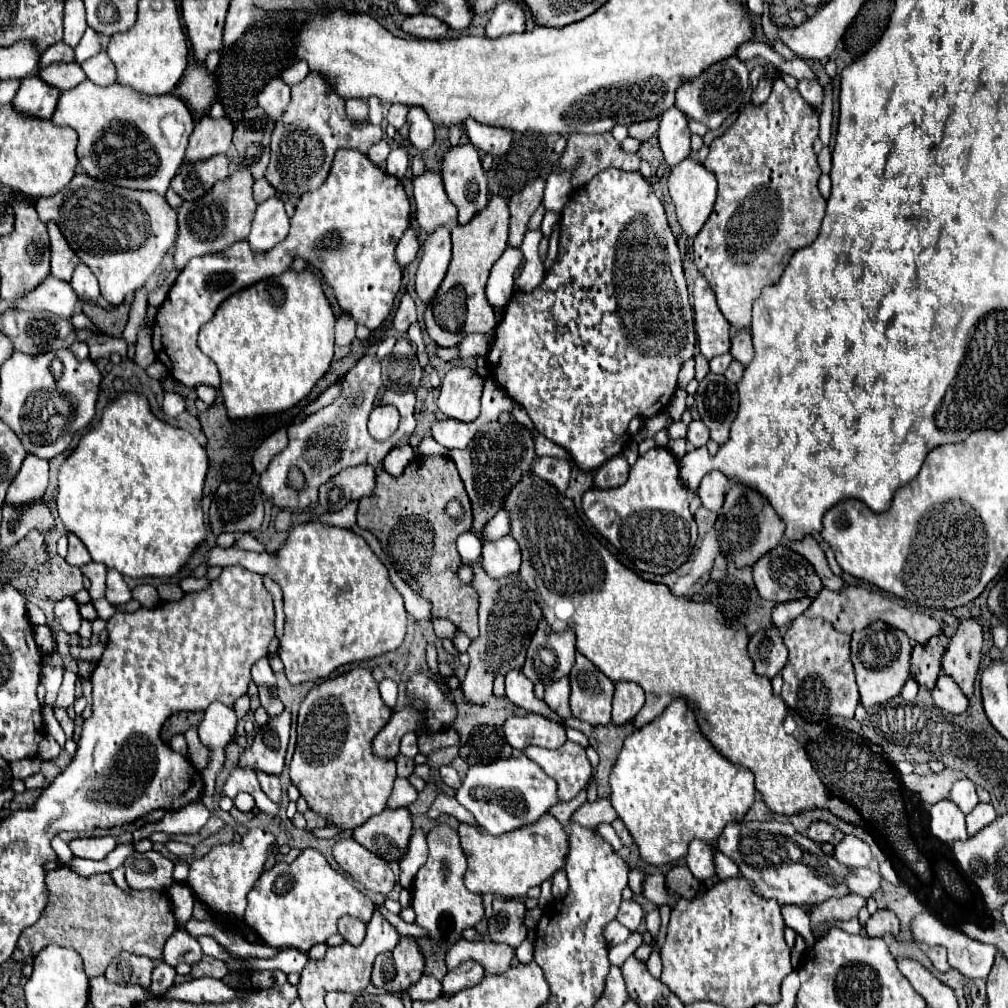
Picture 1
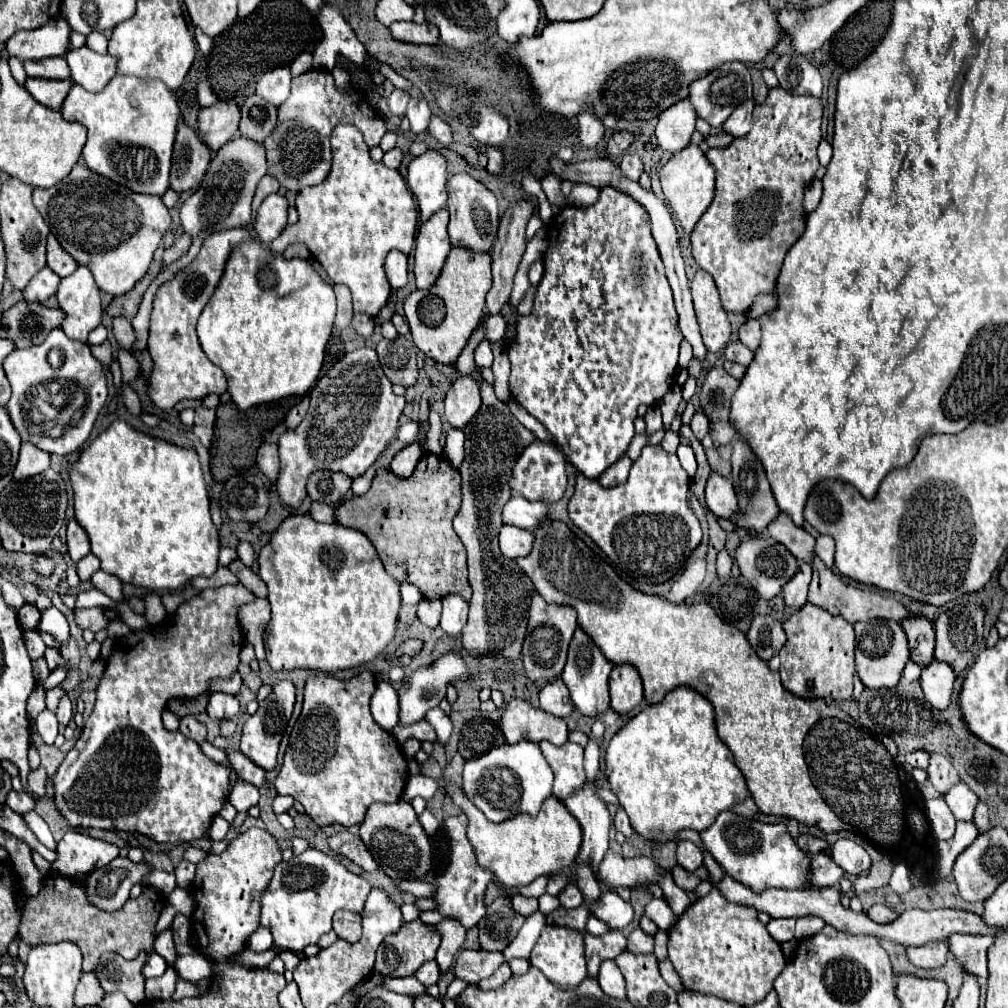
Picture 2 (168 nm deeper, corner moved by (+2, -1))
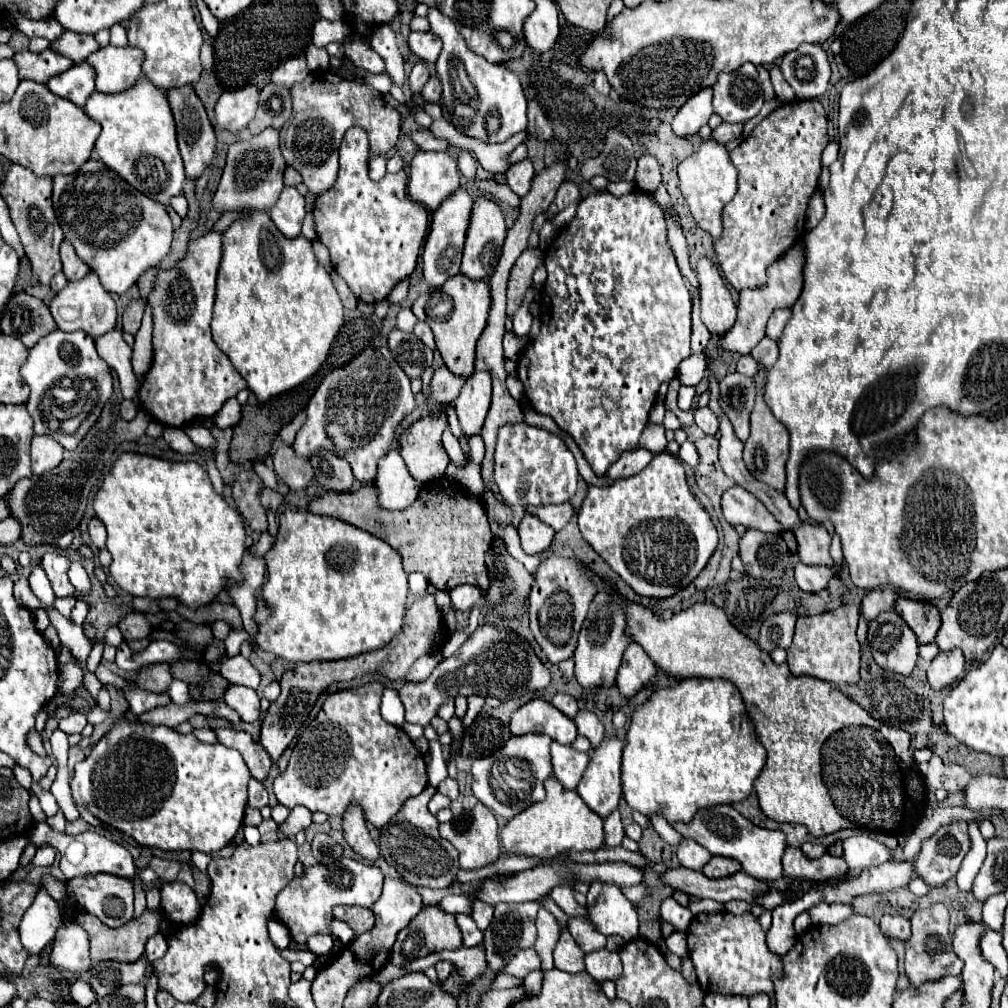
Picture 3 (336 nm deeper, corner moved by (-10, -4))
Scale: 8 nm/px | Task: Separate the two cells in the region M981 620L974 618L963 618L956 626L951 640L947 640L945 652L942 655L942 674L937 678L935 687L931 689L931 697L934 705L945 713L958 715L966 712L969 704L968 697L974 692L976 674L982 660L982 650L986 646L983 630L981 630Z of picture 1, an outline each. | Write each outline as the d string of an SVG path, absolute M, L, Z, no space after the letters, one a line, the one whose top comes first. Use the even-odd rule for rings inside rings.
M971 617L961 619L942 655L942 673L952 677L967 697L974 692L973 684L986 646L986 635L983 636L979 623L981 620Z
M940 674L935 687L931 689L934 705L945 713L958 715L966 712L969 704L968 697L963 694L961 687L948 674Z

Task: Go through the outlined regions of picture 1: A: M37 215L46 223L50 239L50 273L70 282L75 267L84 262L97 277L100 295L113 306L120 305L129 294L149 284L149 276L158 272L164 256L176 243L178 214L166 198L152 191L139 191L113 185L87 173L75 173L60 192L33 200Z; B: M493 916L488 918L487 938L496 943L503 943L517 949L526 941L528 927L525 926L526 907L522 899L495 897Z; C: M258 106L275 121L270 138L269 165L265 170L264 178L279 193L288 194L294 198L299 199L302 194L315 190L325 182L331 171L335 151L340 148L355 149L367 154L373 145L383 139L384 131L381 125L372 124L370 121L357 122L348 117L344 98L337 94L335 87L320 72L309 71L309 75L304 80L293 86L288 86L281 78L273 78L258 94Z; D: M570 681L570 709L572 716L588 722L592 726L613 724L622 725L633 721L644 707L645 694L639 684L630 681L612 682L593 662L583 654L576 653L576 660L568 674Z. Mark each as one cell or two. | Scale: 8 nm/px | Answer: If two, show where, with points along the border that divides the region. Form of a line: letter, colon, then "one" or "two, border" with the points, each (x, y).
A: two, border (46, 223), (53, 221), (56, 224), (80, 261)
B: one
C: two, border (290, 86), (288, 103), (276, 121)
D: two, border (614, 683), (611, 701), (612, 720)

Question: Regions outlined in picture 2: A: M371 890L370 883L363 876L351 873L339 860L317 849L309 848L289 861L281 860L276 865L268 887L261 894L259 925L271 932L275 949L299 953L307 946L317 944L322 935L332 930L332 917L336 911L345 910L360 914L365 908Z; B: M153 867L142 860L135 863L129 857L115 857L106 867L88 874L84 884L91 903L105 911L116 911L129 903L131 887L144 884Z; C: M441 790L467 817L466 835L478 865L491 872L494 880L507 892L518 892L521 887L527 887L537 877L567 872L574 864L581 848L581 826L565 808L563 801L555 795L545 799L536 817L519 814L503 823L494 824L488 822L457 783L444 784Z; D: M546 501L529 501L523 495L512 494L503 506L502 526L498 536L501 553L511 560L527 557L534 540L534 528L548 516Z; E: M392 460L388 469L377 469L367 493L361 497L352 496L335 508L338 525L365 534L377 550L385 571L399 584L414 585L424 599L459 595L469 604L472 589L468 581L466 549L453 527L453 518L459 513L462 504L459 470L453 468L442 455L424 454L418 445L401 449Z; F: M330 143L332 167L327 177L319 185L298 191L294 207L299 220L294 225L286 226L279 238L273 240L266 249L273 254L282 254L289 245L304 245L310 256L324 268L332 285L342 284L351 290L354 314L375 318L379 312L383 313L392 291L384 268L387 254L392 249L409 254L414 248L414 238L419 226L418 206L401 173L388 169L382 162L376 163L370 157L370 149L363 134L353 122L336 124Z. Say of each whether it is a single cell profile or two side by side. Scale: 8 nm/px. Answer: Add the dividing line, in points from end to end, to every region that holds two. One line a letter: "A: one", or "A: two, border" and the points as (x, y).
A: one
B: one
C: one
D: two, border (502, 524), (510, 523), (532, 530)
E: two, border (424, 454), (407, 477), (401, 477), (388, 469)
F: one

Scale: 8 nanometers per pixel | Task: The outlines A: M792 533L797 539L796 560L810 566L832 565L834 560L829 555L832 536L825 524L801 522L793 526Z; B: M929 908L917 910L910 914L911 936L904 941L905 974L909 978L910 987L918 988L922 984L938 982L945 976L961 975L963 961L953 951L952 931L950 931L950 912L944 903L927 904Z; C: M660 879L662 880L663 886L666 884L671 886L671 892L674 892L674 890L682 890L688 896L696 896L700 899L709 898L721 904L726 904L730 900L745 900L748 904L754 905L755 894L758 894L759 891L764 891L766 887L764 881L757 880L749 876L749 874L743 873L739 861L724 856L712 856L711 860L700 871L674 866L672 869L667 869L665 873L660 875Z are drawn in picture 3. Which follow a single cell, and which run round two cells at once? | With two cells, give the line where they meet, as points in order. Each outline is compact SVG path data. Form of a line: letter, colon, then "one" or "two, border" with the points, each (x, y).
A: one
B: one
C: two, border (699, 871), (712, 878), (724, 877), (737, 871), (741, 872)

